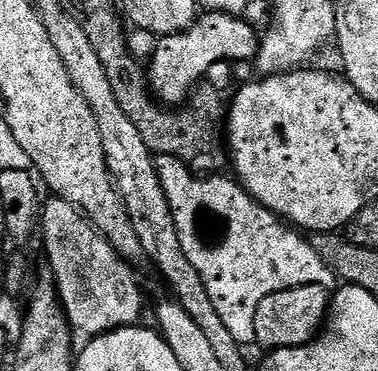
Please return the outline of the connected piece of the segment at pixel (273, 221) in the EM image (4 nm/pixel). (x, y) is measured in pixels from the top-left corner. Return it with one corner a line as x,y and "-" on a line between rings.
172,154
157,155
154,163
160,184
164,184
172,216
176,220
176,232
180,236
184,256
188,256
188,260
192,260
192,268
200,272
208,288
208,296
212,296
212,304
215,305
216,312
220,312
220,320
224,320
228,332
232,332
232,340
239,342
243,348
256,343
256,308
260,308
260,300
264,300
264,296
308,284
327,288
335,285
334,267
322,258
313,241
260,205
233,177
203,176

